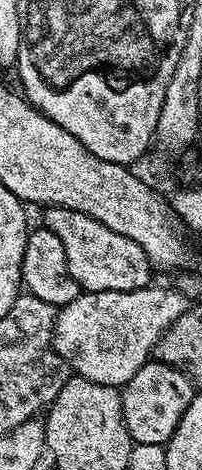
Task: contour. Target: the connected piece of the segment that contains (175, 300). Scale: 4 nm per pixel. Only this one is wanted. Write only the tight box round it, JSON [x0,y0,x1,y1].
[53,284,186,388]

